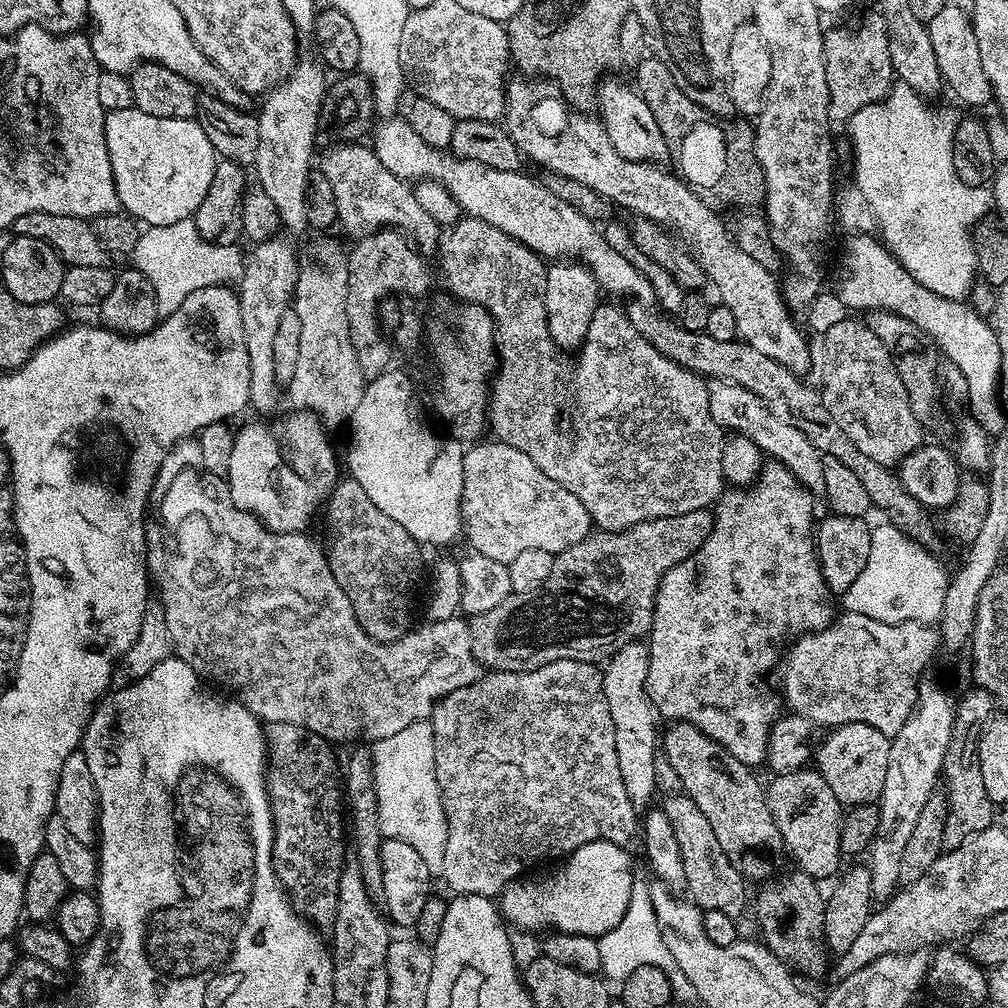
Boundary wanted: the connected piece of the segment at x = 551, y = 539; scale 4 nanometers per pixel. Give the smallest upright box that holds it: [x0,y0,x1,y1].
[461,442,594,565]

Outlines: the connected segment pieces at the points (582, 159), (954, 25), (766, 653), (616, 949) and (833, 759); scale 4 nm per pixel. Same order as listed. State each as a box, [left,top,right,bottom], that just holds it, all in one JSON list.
[[502,78,814,374],[927,4,992,108],[646,462,838,766],[599,878,694,1001],[814,722,890,806]]

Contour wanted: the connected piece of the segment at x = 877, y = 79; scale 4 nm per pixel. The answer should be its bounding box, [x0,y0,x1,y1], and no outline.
[824,14,894,122]

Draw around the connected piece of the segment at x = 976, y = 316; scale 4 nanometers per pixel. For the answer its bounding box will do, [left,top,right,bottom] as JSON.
[831,233,1006,436]

